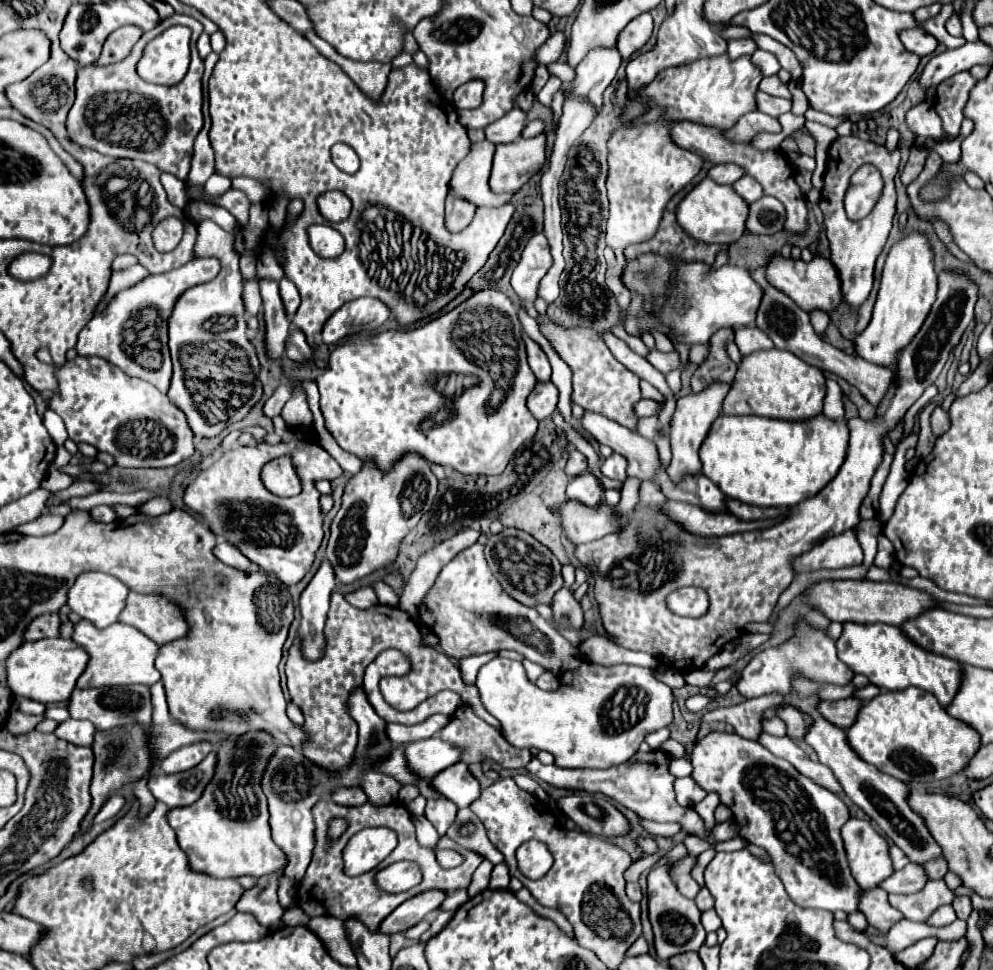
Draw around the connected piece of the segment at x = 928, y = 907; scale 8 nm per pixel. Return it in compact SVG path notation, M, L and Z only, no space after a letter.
M943 879L929 881L923 891L913 895L891 895L891 905L903 913L903 917L911 921L925 921L939 905L947 905L953 901L955 895L973 896L975 892L967 887L960 886L955 891L945 885Z

